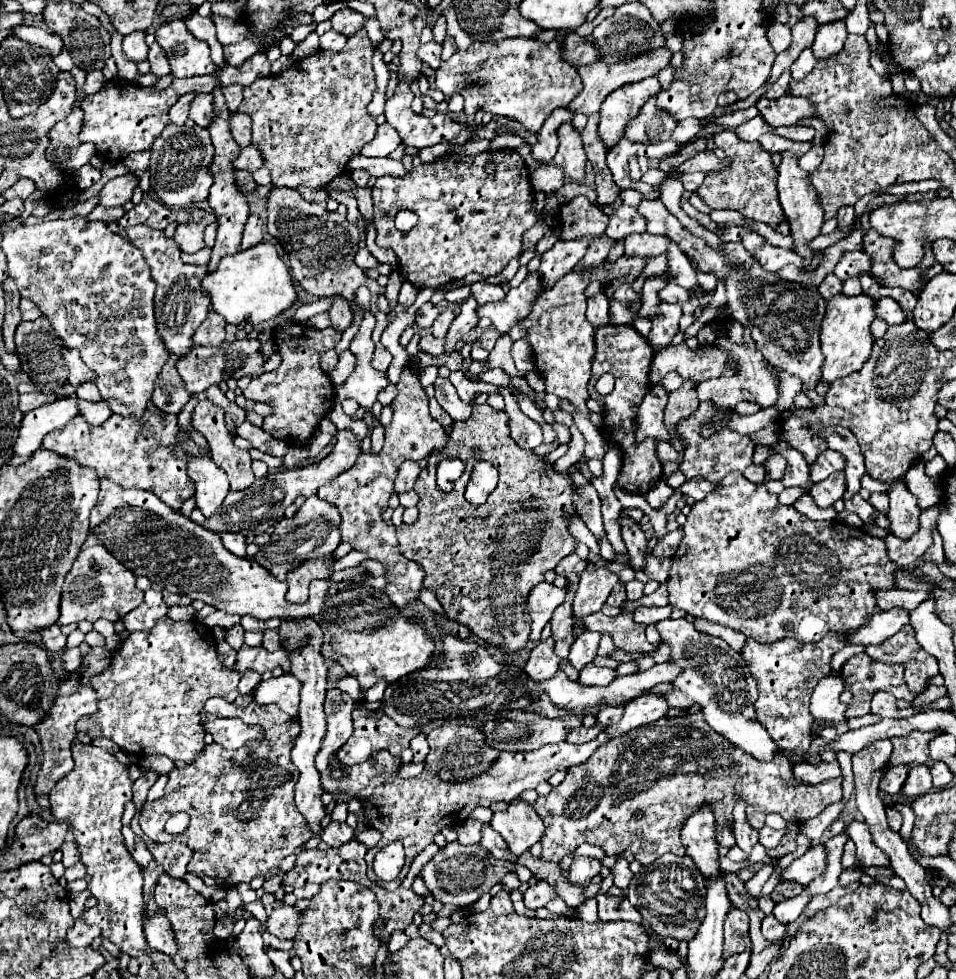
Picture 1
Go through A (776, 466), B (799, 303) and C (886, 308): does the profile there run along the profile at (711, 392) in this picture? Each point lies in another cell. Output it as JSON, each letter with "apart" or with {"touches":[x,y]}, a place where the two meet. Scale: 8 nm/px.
{"A":"apart","B":{"touches":[755,345]},"C":"apart"}

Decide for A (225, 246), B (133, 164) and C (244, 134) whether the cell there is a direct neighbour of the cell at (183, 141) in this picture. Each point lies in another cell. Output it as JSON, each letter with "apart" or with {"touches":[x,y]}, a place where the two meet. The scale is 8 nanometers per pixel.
{"A":{"touches":[211,162]},"B":{"touches":[149,160]},"C":"apart"}

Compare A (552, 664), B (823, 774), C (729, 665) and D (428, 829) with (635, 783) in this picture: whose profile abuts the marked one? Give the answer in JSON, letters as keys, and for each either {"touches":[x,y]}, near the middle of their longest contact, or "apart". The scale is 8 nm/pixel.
{"A":"apart","B":{"touches":[808,782]},"C":{"touches":[736,745]},"D":{"touches":[588,756]}}

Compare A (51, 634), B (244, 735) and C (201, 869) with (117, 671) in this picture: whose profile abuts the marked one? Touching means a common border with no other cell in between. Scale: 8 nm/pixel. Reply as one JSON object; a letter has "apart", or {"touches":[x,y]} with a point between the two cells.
{"A":"apart","B":{"touches":[201,723]},"C":{"touches":[227,700]}}

